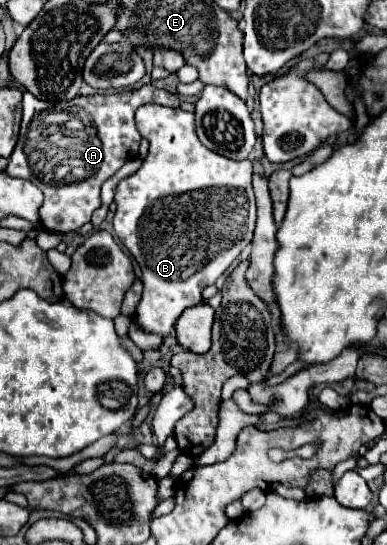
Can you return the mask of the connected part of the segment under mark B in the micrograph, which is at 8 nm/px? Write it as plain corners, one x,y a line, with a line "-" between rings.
156,103
142,105
136,111
136,127
140,135
150,141
150,151
142,167
134,175
122,179
116,187
114,231
121,243
132,245
132,257
142,269
144,293
136,309
136,319
146,331
168,337
182,311
198,305
202,301
202,289
210,283
216,283
216,279
252,241
256,225
252,163
248,159
232,161
206,149
196,137
192,113
182,109

